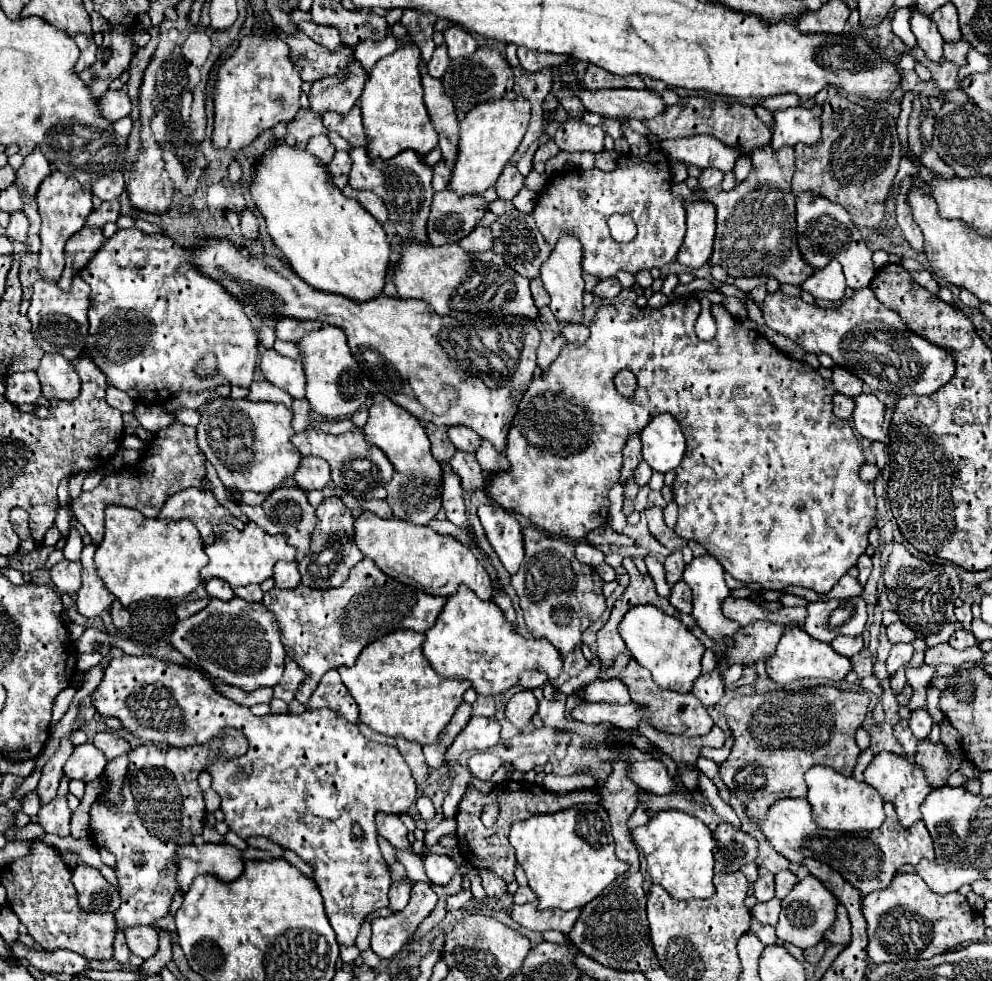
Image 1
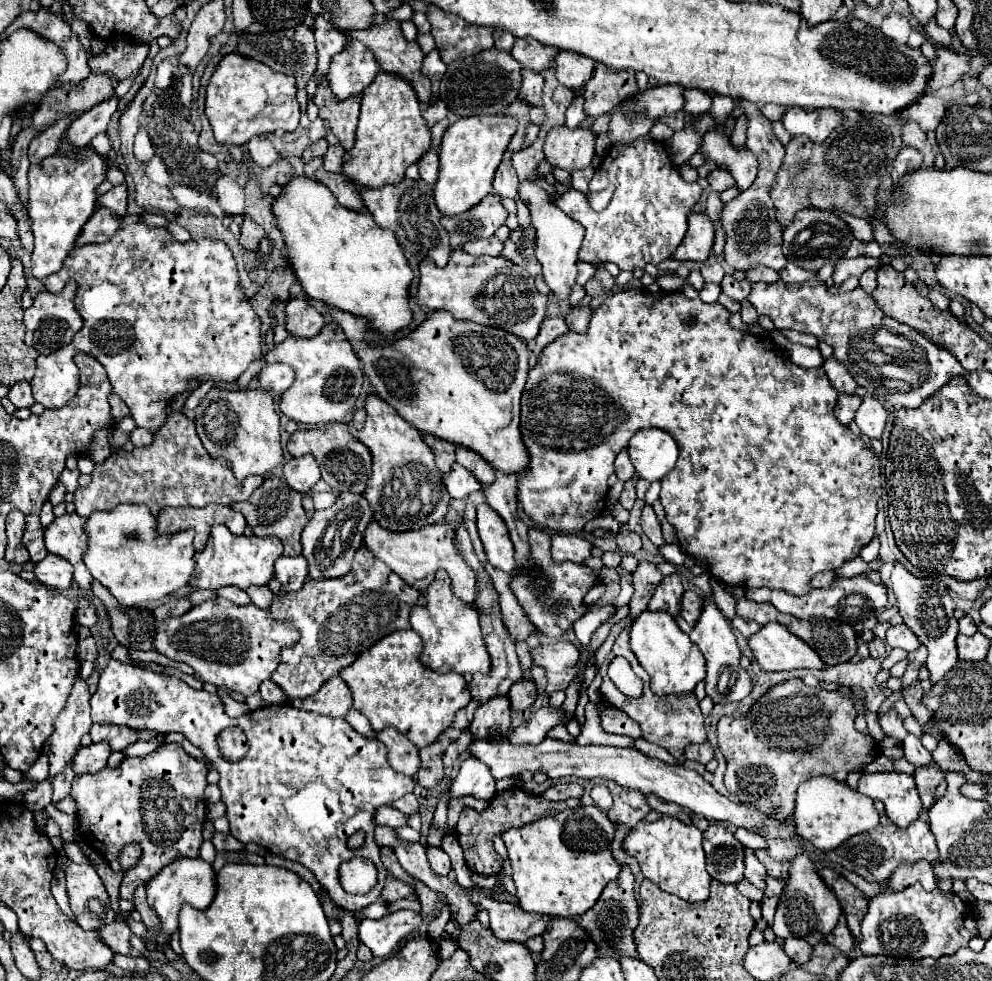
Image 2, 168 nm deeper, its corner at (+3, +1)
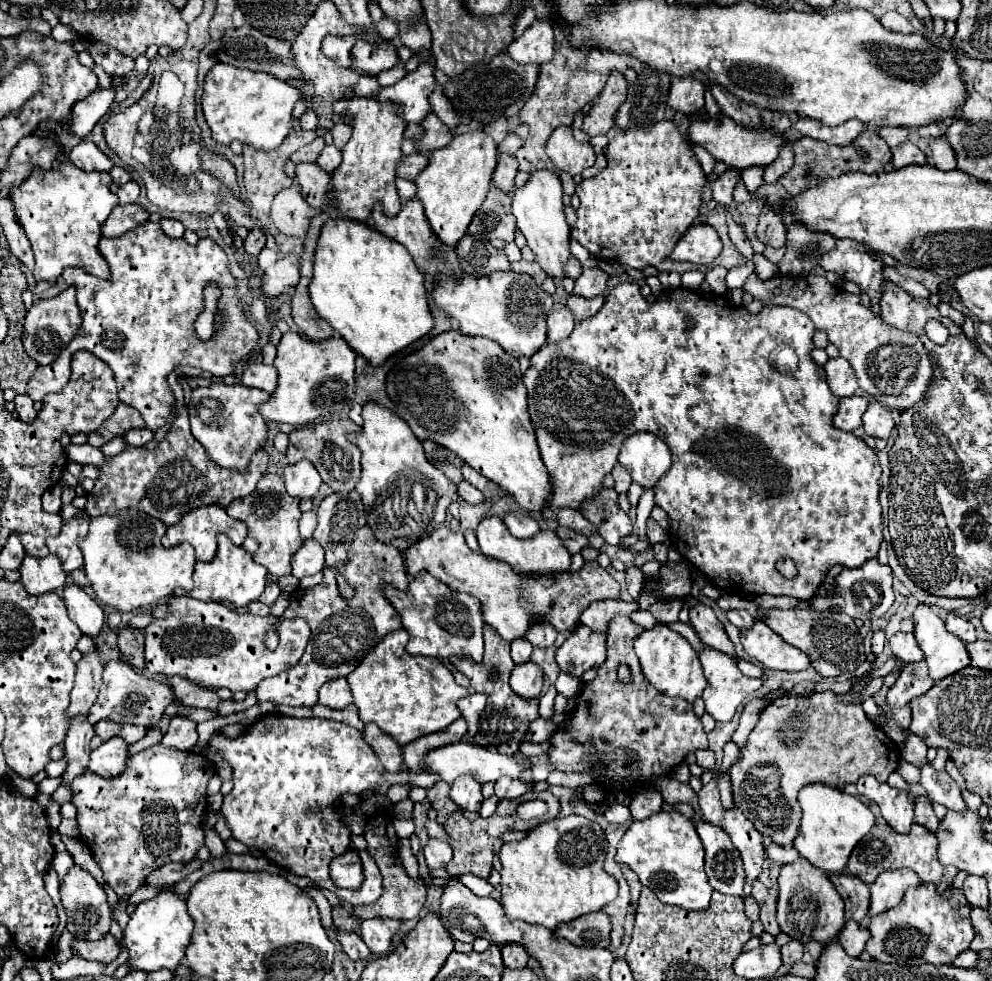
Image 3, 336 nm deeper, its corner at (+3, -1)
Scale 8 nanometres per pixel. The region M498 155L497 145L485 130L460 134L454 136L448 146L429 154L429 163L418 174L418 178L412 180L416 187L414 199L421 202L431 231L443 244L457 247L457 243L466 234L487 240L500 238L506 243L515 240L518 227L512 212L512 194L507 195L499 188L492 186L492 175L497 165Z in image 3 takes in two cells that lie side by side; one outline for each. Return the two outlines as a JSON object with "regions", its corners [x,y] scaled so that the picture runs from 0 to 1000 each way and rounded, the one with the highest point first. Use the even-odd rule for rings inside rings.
{"regions":[[[[489,133],[458,139],[452,149],[432,157],[432,166],[415,183],[419,195],[417,203],[424,206],[434,235],[447,249],[461,252],[470,241],[472,230],[487,209],[496,189],[496,178],[503,155],[497,141]]],[[[495,189],[487,209],[472,230],[471,239],[491,245],[504,243],[512,248],[519,245],[521,232],[516,216],[516,198],[511,199]]]]}

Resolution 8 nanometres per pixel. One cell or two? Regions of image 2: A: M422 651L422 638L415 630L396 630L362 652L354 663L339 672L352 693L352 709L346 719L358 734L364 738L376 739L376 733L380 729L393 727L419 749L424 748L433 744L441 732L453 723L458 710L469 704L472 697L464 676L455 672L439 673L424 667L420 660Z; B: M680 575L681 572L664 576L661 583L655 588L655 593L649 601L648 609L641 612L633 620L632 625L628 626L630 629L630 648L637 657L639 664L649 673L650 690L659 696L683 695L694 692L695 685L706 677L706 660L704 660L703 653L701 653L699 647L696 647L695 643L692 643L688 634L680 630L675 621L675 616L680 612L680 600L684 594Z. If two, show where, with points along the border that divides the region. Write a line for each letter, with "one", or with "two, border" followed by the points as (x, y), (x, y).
A: two, border (352, 709), (360, 711), (376, 732)
B: two, border (647, 610), (665, 610), (674, 617)

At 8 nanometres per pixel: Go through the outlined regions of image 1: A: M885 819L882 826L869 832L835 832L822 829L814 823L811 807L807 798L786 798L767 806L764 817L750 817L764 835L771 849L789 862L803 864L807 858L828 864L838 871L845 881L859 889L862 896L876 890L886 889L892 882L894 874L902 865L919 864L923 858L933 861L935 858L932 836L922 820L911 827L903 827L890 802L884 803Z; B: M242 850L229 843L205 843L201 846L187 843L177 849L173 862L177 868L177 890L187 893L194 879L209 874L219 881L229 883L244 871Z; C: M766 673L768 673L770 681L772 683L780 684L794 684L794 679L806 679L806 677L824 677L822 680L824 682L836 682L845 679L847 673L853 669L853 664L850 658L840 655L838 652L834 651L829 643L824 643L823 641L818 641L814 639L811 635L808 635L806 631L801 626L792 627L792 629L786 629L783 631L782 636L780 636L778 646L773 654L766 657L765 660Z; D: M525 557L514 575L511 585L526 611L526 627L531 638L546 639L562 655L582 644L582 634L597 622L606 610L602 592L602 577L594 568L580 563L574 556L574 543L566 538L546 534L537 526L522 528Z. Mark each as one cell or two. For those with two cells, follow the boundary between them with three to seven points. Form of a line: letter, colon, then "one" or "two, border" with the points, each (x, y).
A: one
B: one
C: one
D: one

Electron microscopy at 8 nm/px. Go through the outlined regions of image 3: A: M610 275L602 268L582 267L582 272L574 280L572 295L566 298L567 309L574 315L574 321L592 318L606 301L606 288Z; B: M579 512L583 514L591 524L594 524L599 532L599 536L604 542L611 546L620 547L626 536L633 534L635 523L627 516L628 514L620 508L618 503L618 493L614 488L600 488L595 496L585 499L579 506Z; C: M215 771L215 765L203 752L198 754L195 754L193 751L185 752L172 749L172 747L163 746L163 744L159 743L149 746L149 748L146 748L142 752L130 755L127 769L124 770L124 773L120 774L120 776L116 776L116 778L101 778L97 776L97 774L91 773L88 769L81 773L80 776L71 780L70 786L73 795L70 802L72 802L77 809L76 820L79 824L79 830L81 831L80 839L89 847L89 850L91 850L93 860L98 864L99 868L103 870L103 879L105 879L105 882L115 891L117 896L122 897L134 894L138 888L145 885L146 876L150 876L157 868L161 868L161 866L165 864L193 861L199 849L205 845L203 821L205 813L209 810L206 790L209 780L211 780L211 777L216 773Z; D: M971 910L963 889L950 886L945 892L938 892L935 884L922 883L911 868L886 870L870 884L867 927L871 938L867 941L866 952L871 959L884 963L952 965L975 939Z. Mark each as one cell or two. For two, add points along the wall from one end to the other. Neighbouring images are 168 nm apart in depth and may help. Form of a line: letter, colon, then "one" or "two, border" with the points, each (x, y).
A: two, border (572, 295), (583, 297), (604, 295)
B: one
C: one
D: two, border (922, 883), (910, 886), (896, 905), (869, 918)

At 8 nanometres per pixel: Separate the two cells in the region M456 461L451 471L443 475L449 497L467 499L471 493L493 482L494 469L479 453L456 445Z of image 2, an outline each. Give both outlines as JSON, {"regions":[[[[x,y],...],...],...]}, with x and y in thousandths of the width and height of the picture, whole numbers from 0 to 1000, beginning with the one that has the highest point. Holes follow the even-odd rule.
{"regions":[[[[460,454],[459,464],[461,472],[471,477],[471,480],[475,481],[476,485],[478,485],[486,495],[497,491],[498,478],[483,462],[467,454]]],[[[458,471],[455,480],[447,484],[447,490],[451,497],[453,507],[471,509],[475,503],[479,501],[486,501],[486,493],[484,493],[471,477]]]]}

